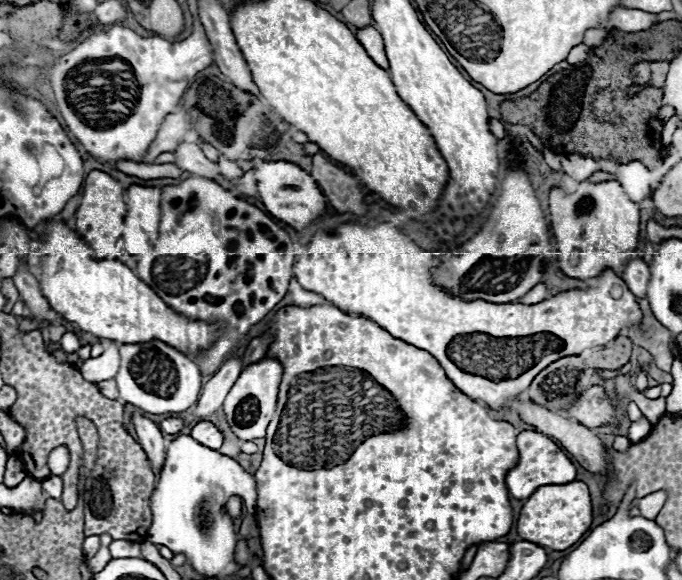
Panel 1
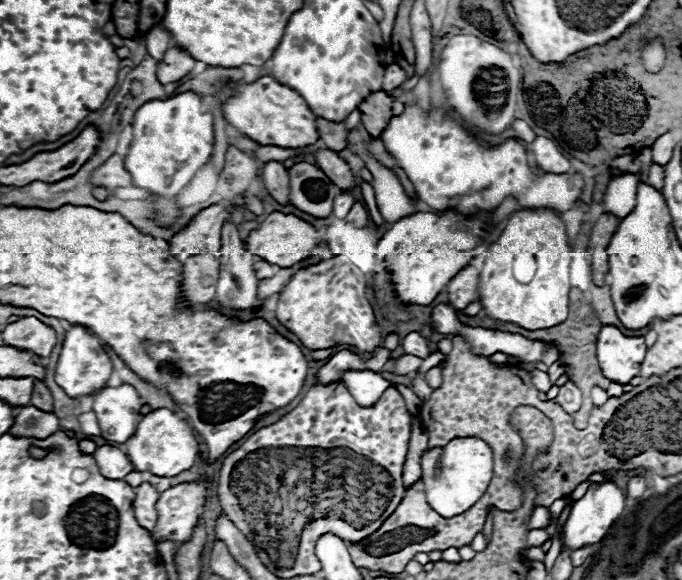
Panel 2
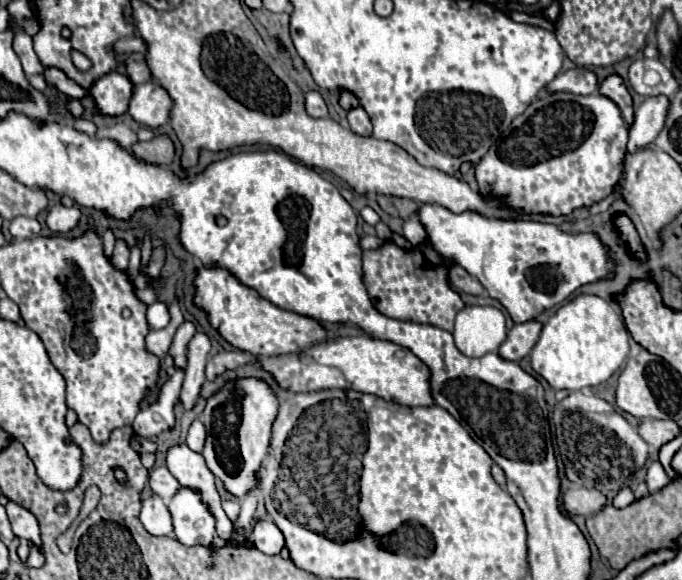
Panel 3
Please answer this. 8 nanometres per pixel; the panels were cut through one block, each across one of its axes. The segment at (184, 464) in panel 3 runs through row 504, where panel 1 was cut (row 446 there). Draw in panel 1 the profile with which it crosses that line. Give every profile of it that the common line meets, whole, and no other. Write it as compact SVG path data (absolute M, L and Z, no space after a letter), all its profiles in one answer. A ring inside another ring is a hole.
M206 420L198 422L198 424L192 428L190 434L192 434L200 444L204 444L204 446L208 446L208 448L212 448L212 450L218 450L218 448L222 446L222 442L224 442L222 432L220 432L212 422L206 422Z

